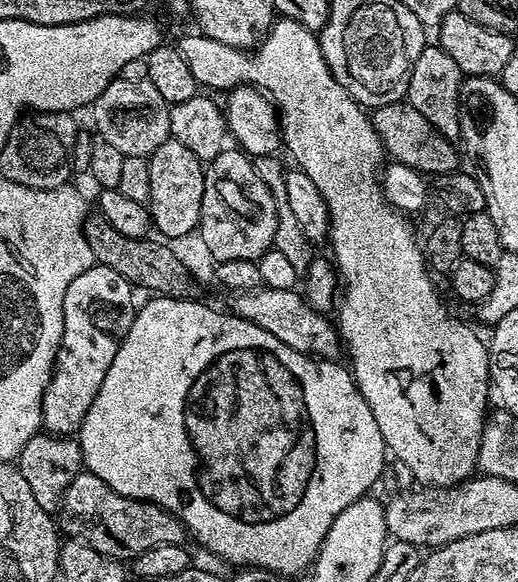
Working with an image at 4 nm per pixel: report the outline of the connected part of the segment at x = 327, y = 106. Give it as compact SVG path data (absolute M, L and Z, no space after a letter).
M285 18L275 19L274 25L270 27L270 32L263 38L261 44L253 50L224 46L224 42L216 42L212 38L201 34L193 35L184 37L180 42L177 41L176 47L181 52L184 62L188 62L188 70L192 70L192 74L198 79L199 85L202 85L205 89L208 87L229 90L238 88L241 84L248 84L251 88L257 88L265 92L270 97L275 109L280 113L280 131L285 151L290 151L290 156L294 159L293 163L303 172L306 172L308 178L312 178L312 182L316 182L316 190L320 190L320 194L328 206L328 214L330 215L328 248L334 251L332 260L336 265L342 287L340 303L336 308L336 313L338 312L338 316L336 315L338 335L344 345L344 352L350 355L348 367L354 377L356 386L360 390L360 394L364 394L364 402L368 402L368 406L372 410L372 418L376 418L376 426L380 426L380 434L384 438L387 449L392 453L393 459L395 456L396 459L402 460L403 466L422 483L419 484L422 486L448 489L471 479L478 468L478 447L482 441L482 426L485 424L488 415L486 395L491 395L492 392L490 349L485 339L481 340L464 321L450 316L449 310L442 305L442 300L438 297L437 290L434 289L433 278L435 279L435 277L427 265L424 248L419 237L418 240L414 237L414 232L410 229L409 222L406 221L409 219L399 212L393 204L390 204L386 200L386 195L382 193L380 169L384 164L384 149L382 140L376 134L373 119L368 115L367 109L354 101L344 90L344 86L340 86L340 82L336 82L336 78L324 62L319 37L308 31L304 26L300 26L300 22Z

